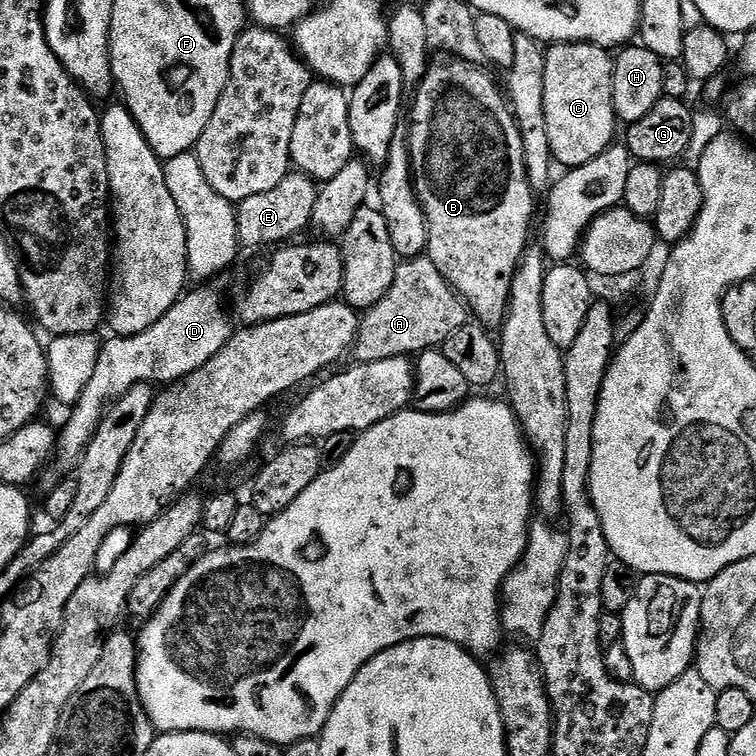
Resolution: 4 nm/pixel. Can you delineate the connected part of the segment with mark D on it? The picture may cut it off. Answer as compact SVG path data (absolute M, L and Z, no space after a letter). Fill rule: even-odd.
M196 288L193 292L192 289L185 291L179 302L165 316L158 318L158 322L154 322L154 326L150 326L150 330L142 330L142 334L133 336L109 335L109 340L105 339L101 343L98 366L94 366L94 378L90 378L86 390L82 390L80 401L71 405L69 412L72 413L69 414L64 429L62 427L59 429L54 453L54 468L56 464L57 470L64 472L60 474L68 474L79 465L80 460L84 457L86 446L94 438L100 421L104 418L106 409L121 396L126 395L133 386L138 383L171 386L185 380L187 376L194 374L202 366L206 366L206 362L210 362L210 358L214 358L214 354L218 354L218 350L222 350L222 346L226 346L233 331L234 324L232 325L228 321L228 316L224 313L224 308L220 305L219 294L211 292L208 288Z

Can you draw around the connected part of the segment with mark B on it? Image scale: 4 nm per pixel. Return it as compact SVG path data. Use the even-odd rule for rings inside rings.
M444 62L448 64L433 63L428 73L422 78L422 82L415 85L416 97L412 100L412 109L407 109L408 120L412 125L406 131L408 141L408 153L412 159L412 183L416 190L416 197L420 203L421 210L428 223L428 246L426 255L434 266L446 278L446 282L456 291L456 295L468 305L469 313L479 323L489 329L499 329L504 322L504 316L508 312L508 299L510 298L510 286L520 266L520 259L524 256L524 249L529 247L528 227L532 224L532 195L534 189L528 183L528 171L524 168L524 140L520 137L518 121L512 114L512 109L506 99L505 93L487 76L483 67L463 62Z

